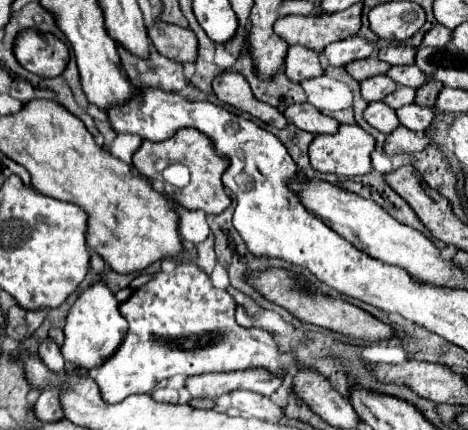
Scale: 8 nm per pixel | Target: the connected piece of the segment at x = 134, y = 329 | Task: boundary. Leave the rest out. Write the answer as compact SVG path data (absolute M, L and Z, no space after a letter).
M178 263L176 269L170 271L170 273L166 273L166 271L162 271L162 269L160 269L160 271L154 271L152 277L150 277L150 281L148 281L146 285L142 285L140 289L136 289L136 291L132 293L132 297L120 305L120 313L124 315L124 319L126 319L128 325L130 325L130 327L128 327L128 333L126 333L126 337L124 337L124 341L120 343L120 347L116 349L114 355L110 355L110 357L100 365L100 367L90 369L90 375L88 375L88 377L90 377L90 379L100 387L100 395L102 395L102 399L104 399L106 403L118 403L120 399L126 399L128 395L134 395L134 393L150 393L150 391L156 387L158 381L162 381L162 379L170 379L170 377L174 377L174 375L222 373L222 371L238 371L238 369L252 369L252 367L268 367L270 371L280 371L280 367L288 367L288 377L290 377L290 375L292 375L290 371L292 371L294 367L298 367L298 361L296 361L296 357L294 357L292 353L284 355L284 353L278 351L276 341L274 341L274 337L272 337L270 333L266 333L266 331L262 331L262 329L254 329L254 327L250 327L250 329L240 327L240 325L236 323L236 319L234 319L236 303L230 299L228 291L220 291L220 289L216 289L216 287L212 285L210 277L208 277L204 271L202 271L200 267L196 267L196 265L190 265L190 263Z

